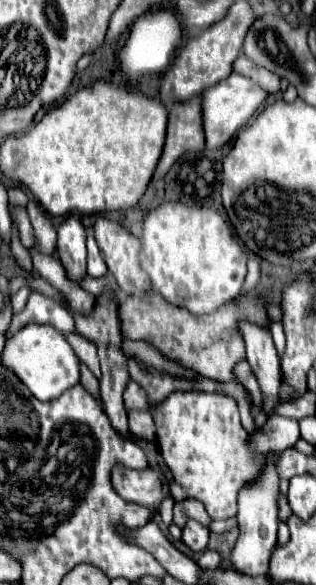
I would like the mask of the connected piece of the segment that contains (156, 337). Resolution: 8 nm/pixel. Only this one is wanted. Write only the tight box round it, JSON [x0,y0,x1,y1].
[119,289,269,383]

